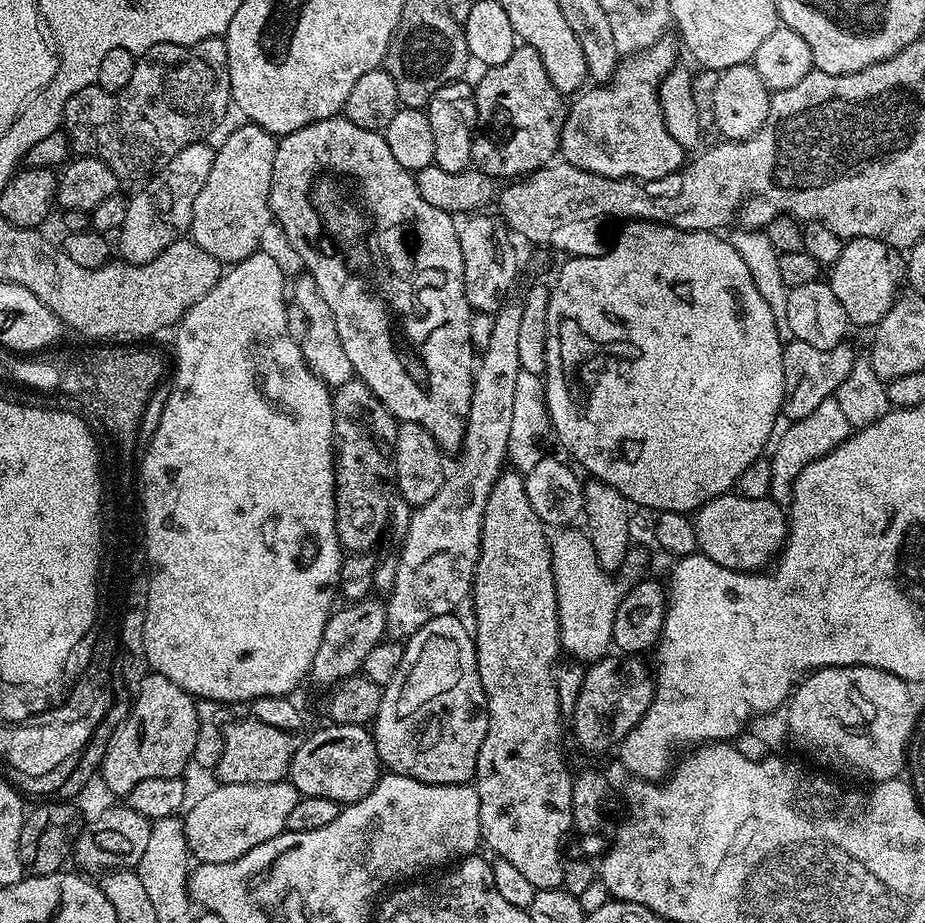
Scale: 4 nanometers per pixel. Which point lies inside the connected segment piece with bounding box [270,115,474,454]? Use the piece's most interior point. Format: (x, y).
(388, 263)

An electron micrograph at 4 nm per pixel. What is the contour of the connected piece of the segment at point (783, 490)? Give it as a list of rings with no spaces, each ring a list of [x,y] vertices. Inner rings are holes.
[[[835,397],[824,399],[810,414],[804,419],[795,420],[789,423],[788,427],[775,441],[770,454],[771,462],[771,494],[770,498],[779,505],[785,505],[792,499],[792,486],[796,478],[801,474],[801,470],[819,457],[832,452],[842,441],[847,440],[852,427],[846,421],[846,414],[843,414],[841,406],[835,400]]]

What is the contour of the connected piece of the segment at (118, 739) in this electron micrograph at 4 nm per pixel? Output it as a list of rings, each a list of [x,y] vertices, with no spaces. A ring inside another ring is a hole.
[[[148,674],[140,689],[135,689],[124,723],[108,739],[102,765],[105,786],[114,795],[124,798],[138,782],[146,782],[146,778],[175,780],[183,777],[184,767],[192,764],[194,742],[198,742],[196,706],[197,701],[174,682],[164,676]]]

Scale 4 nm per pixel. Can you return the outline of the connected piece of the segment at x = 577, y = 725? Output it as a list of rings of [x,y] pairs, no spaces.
[[[613,654],[605,655],[603,658],[595,661],[591,665],[589,672],[583,673],[584,681],[582,682],[581,692],[578,694],[577,704],[570,713],[572,719],[572,732],[576,735],[576,740],[584,748],[593,748],[594,751],[600,752],[603,748],[619,745],[627,736],[639,720],[644,717],[648,707],[652,704],[654,695],[654,676],[643,664],[641,657],[636,654]]]

